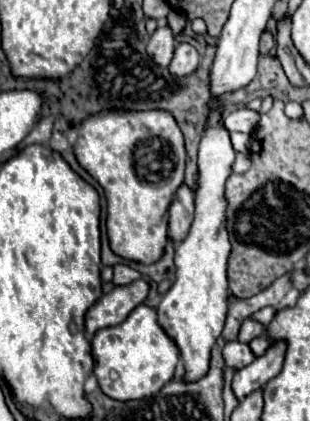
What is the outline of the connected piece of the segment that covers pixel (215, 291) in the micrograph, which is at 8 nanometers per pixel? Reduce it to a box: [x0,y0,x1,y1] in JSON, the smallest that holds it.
[157,109,235,383]

